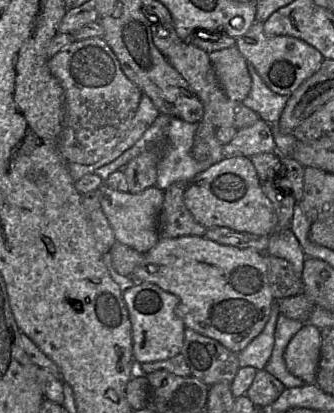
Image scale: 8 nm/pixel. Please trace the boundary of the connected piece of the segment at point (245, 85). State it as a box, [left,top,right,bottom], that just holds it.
[209,47,251,102]

